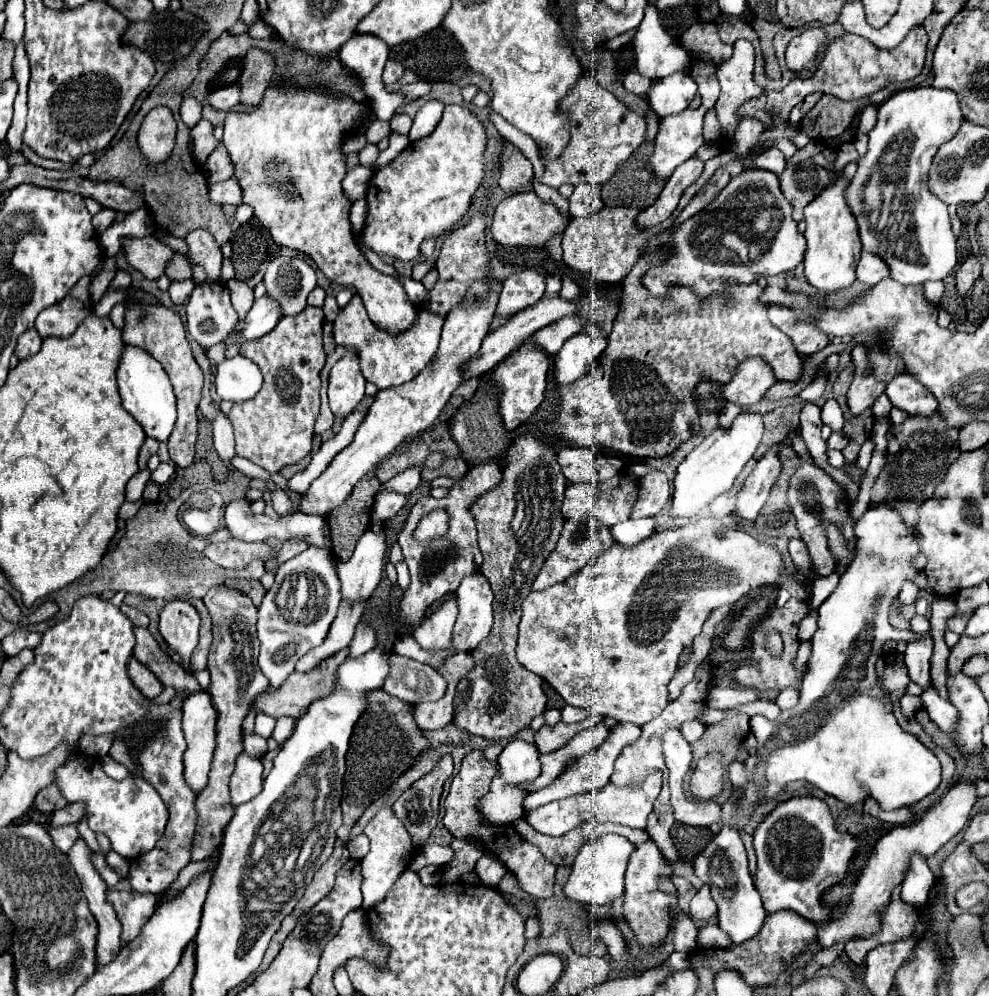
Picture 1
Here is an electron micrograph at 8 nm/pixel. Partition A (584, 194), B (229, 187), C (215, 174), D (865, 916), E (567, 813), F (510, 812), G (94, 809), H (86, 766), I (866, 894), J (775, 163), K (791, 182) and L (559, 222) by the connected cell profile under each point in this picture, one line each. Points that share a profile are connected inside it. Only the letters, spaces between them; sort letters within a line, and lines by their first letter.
A
B
C
D I
E
F
G H
J
K
L

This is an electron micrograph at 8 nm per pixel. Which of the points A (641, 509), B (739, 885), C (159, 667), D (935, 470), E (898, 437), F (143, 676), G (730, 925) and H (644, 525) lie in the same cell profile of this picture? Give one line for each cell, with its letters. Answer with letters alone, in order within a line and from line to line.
A
B G
C
D E
F
H

